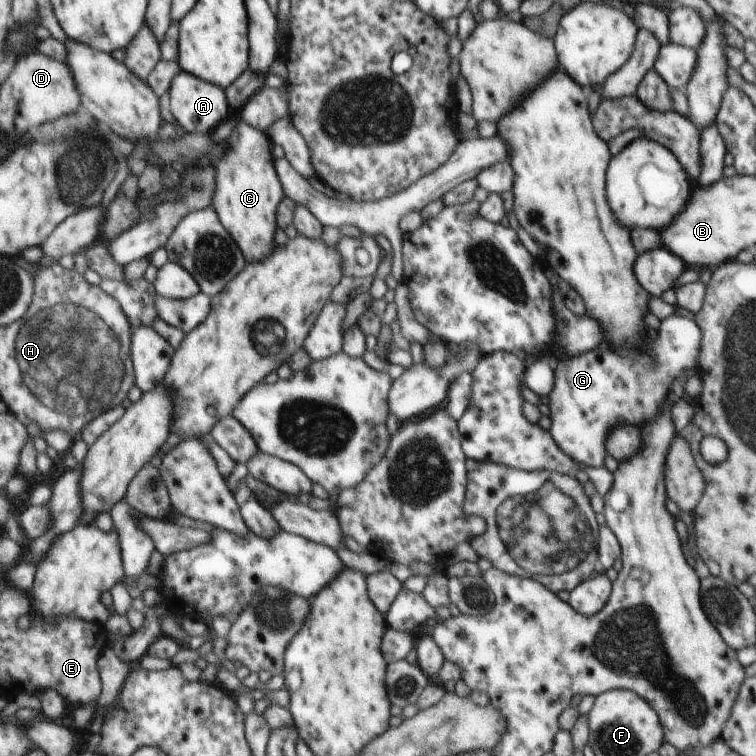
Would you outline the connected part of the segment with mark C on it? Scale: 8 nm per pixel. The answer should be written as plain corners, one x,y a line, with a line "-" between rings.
242,120
236,127
227,127
229,130
229,150
215,164
216,190
211,206
217,211
218,218
237,243
246,262
257,263
276,248
276,207
285,194
272,162
272,144
268,136

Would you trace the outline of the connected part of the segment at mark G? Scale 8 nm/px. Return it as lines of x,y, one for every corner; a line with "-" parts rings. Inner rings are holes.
671,315
660,326
658,338
648,340
648,346
644,352
636,350
610,350
606,348
594,348
586,354
570,356
556,362
555,385
549,394
551,409
550,434
558,443
558,446
578,463
584,466
604,467
606,458
606,439
613,426
620,423
630,423
640,428
642,422
654,418
658,412
662,400
666,398
666,392
670,388
670,382
680,376
686,369
697,368
697,358
701,347
702,331
698,323
686,316

